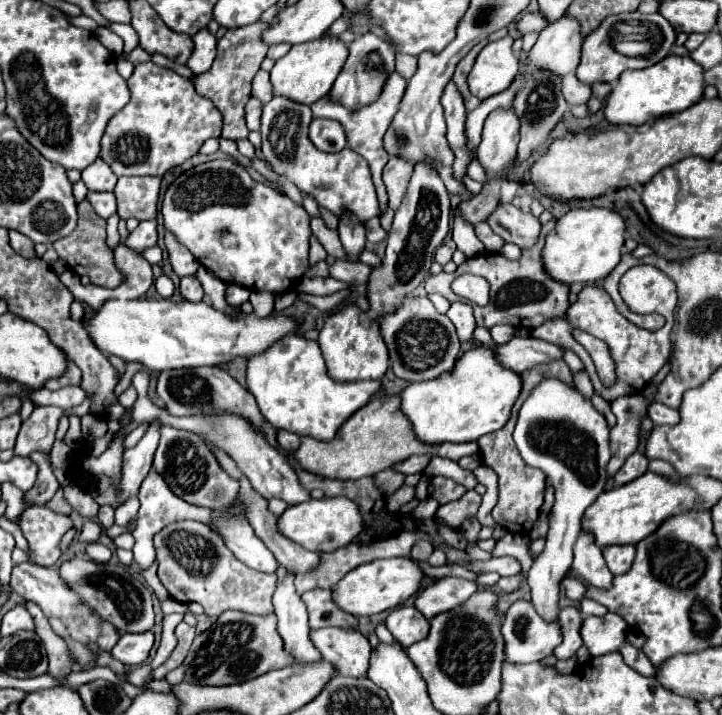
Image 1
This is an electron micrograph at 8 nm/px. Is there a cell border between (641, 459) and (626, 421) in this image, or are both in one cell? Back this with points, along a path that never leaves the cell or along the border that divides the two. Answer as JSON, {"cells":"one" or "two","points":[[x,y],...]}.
{"cells":"two","points":[[610,479],[625,465],[627,458],[629,458],[631,454],[634,454],[636,451],[638,451]]}

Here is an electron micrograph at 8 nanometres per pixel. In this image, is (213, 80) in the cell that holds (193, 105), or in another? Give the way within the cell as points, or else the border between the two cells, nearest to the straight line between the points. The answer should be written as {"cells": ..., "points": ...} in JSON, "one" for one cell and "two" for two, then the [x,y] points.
{"cells":"two","points":[[194,84],[197,94],[205,97],[207,100],[211,100],[215,108],[218,108],[222,114],[221,137]]}

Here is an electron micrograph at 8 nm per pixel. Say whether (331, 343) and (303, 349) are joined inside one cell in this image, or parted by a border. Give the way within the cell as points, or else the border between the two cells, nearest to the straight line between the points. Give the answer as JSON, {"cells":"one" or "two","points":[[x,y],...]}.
{"cells":"two","points":[[318,340],[331,378],[341,382],[383,381]]}

